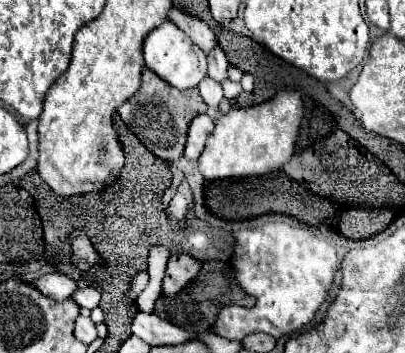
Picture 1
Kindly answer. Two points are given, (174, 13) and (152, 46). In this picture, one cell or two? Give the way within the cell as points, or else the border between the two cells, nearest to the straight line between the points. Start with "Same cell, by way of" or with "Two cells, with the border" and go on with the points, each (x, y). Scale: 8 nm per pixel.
Two cells, with the border (168, 20), (175, 23), (179, 29), (182, 29), (191, 38), (191, 41), (198, 45), (206, 54)

